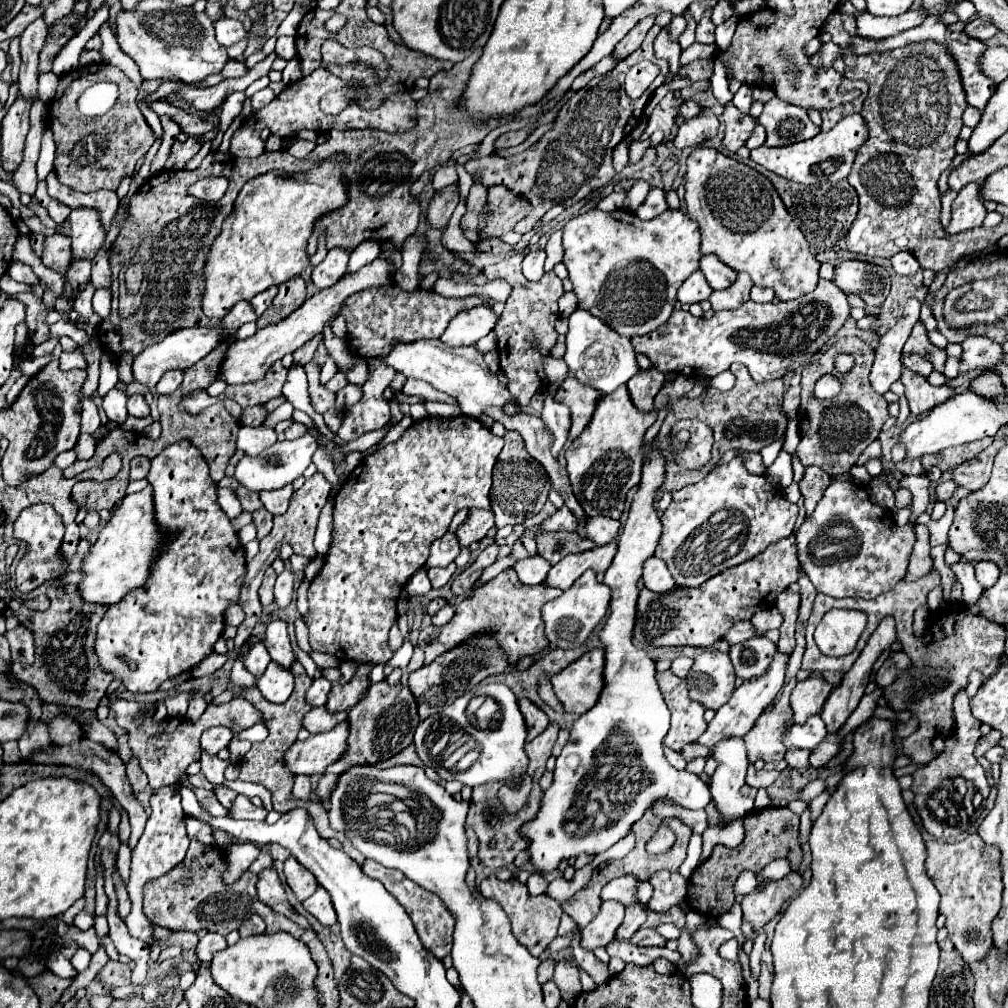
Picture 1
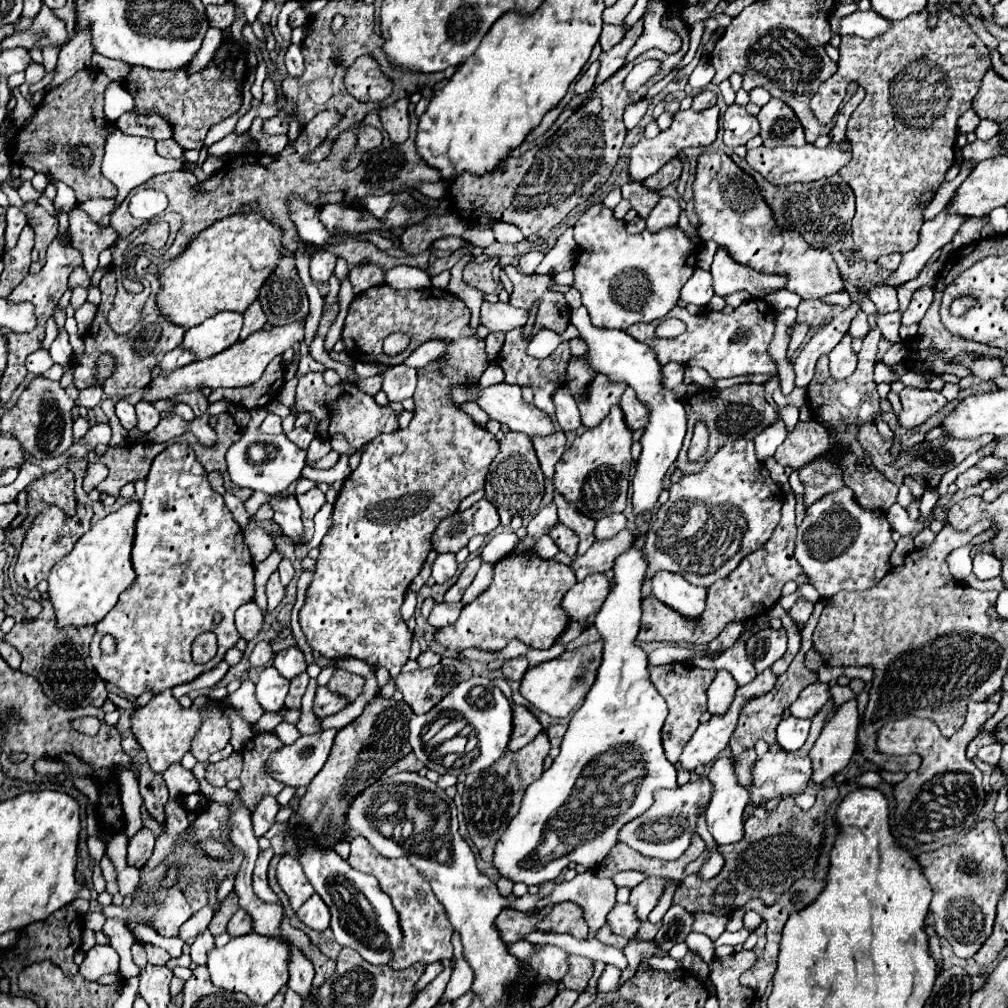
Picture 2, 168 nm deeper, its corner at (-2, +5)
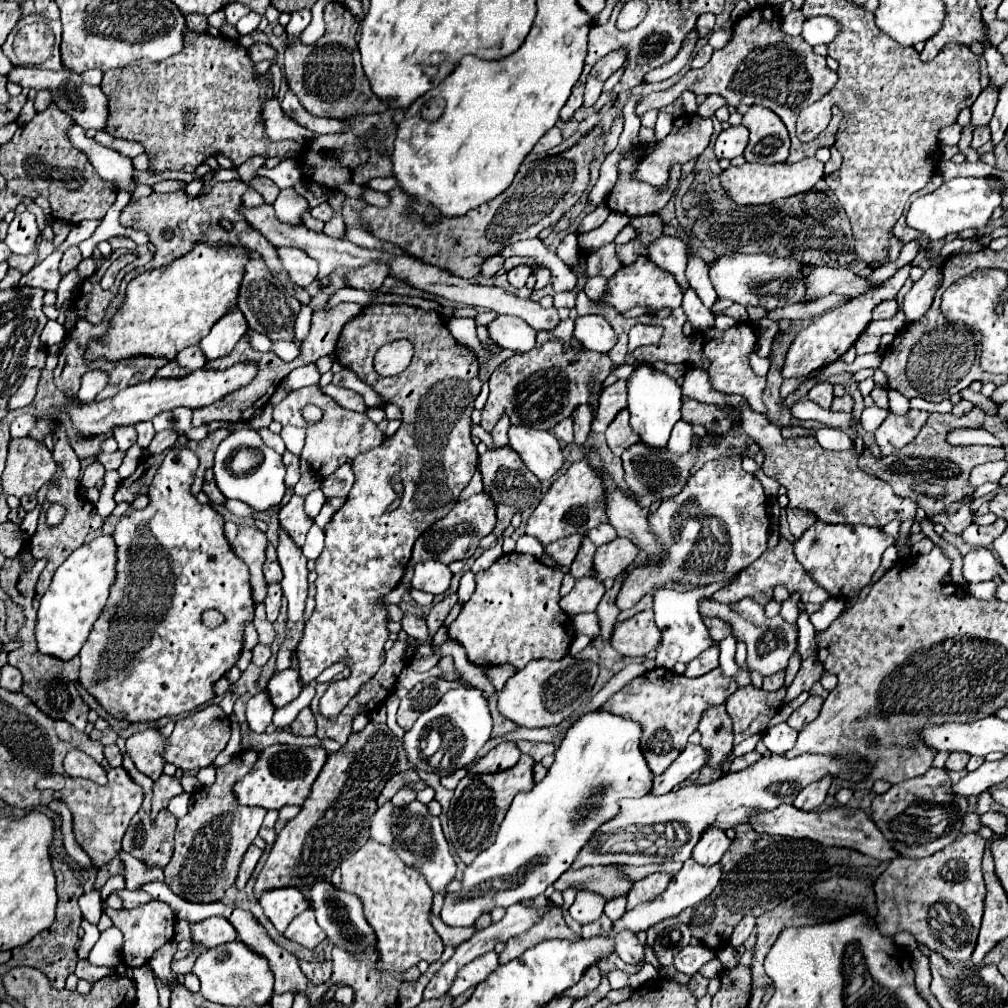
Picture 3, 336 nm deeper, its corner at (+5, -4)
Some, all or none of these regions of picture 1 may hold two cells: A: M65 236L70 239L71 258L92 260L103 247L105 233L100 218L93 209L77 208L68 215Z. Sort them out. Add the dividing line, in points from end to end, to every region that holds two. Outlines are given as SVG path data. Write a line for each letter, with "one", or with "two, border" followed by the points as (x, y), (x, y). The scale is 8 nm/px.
A: one

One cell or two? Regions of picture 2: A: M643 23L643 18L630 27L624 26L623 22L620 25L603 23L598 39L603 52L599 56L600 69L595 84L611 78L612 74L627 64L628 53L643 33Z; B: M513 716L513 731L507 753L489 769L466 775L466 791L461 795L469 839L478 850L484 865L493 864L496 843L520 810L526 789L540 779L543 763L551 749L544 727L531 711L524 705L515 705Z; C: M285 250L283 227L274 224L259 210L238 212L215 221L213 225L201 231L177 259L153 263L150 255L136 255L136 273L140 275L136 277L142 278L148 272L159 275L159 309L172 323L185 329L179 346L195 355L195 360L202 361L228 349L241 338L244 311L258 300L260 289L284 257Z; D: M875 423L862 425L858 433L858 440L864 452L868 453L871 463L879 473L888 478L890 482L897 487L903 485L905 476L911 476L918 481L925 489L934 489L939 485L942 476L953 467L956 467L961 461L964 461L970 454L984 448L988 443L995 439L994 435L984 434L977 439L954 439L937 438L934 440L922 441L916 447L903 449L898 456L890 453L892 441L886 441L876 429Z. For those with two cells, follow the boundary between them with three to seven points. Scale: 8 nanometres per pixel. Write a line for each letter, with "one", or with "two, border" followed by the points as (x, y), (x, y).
A: two, border (629, 27), (618, 42), (603, 52)
B: two, border (543, 730), (518, 750), (507, 752)
C: two, border (242, 314), (232, 310), (220, 311), (185, 330)
D: one

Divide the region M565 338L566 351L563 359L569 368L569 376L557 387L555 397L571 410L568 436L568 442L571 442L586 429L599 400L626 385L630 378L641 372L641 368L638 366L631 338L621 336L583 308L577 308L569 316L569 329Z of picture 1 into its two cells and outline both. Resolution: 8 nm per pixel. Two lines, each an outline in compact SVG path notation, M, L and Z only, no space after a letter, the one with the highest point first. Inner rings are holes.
M577 308L569 316L569 329L565 338L566 351L563 359L569 368L569 375L575 376L581 384L590 385L605 395L626 385L630 378L641 372L631 338L621 336L583 308Z
M569 375L557 387L556 400L571 410L571 428L568 442L574 441L586 429L594 416L598 402L604 393L587 384L581 384L575 376Z

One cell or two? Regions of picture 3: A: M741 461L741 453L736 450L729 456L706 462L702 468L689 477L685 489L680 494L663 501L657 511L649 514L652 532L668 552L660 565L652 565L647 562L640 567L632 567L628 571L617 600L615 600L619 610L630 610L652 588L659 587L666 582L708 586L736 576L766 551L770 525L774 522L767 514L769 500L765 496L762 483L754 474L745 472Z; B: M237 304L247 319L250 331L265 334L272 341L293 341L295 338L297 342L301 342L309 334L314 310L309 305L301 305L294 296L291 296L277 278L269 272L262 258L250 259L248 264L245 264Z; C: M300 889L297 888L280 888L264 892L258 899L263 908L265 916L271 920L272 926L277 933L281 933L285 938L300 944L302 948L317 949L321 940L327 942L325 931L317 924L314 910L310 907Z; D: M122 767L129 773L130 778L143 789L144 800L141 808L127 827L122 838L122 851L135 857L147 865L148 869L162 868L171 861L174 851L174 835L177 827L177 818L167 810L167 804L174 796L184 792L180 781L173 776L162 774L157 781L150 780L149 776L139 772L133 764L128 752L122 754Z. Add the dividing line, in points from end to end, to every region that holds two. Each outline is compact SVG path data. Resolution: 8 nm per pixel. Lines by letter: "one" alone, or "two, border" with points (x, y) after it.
A: one
B: two, border (302, 305), (293, 323), (295, 337)
C: two, border (309, 907), (301, 912), (285, 928), (282, 932), (283, 934)
D: two, border (154, 781), (151, 787), (149, 817), (154, 820), (156, 815), (162, 809), (165, 809)

